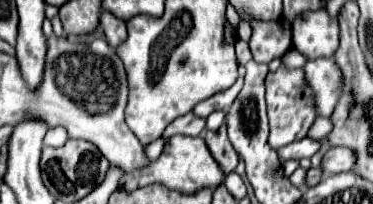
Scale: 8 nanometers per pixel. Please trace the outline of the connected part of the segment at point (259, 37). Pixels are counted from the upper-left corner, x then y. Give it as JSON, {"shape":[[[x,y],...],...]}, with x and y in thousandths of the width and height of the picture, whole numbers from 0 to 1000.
{"shape":[[[673,103],[678,172],[668,201],[678,289],[689,309],[721,309],[737,279],[759,279],[780,221],[780,132],[775,113],[710,113]]]}

